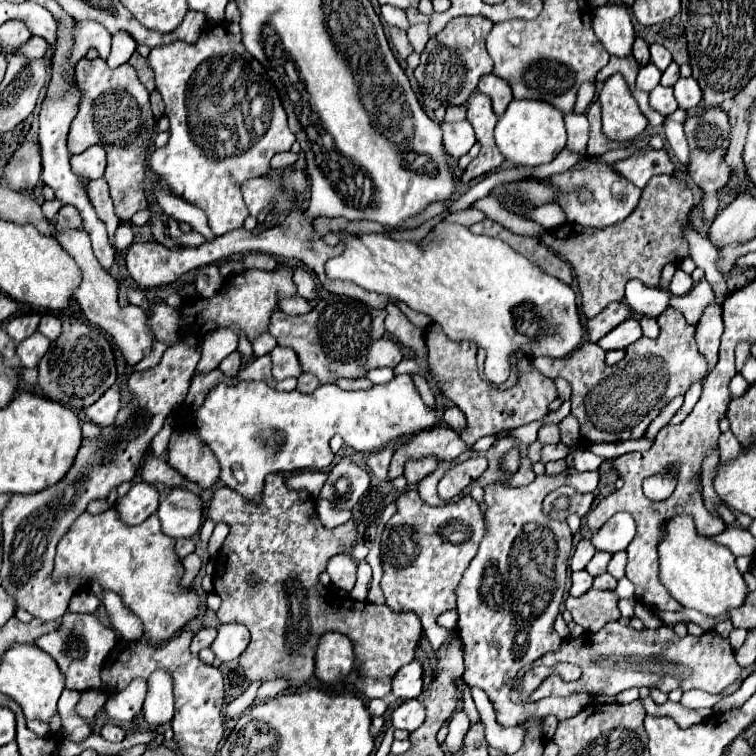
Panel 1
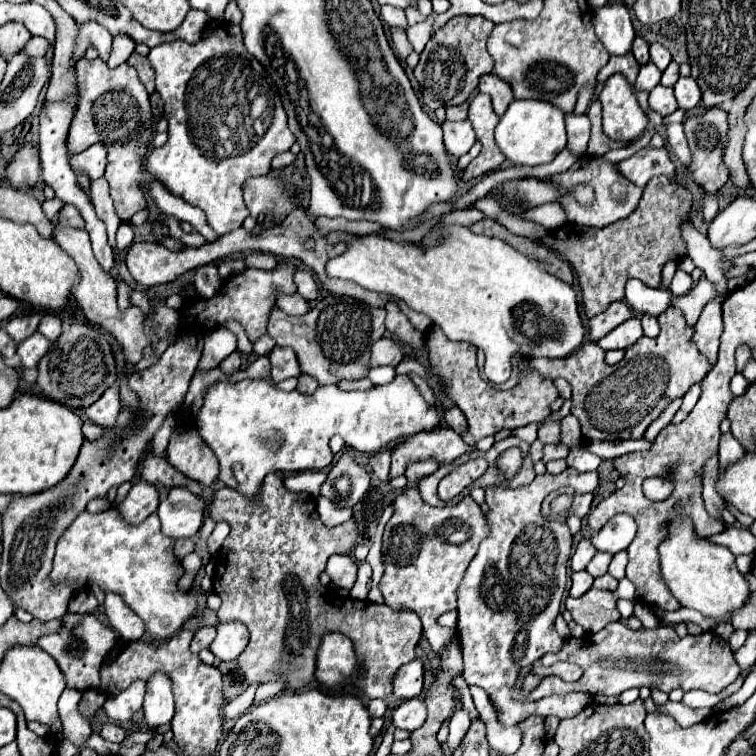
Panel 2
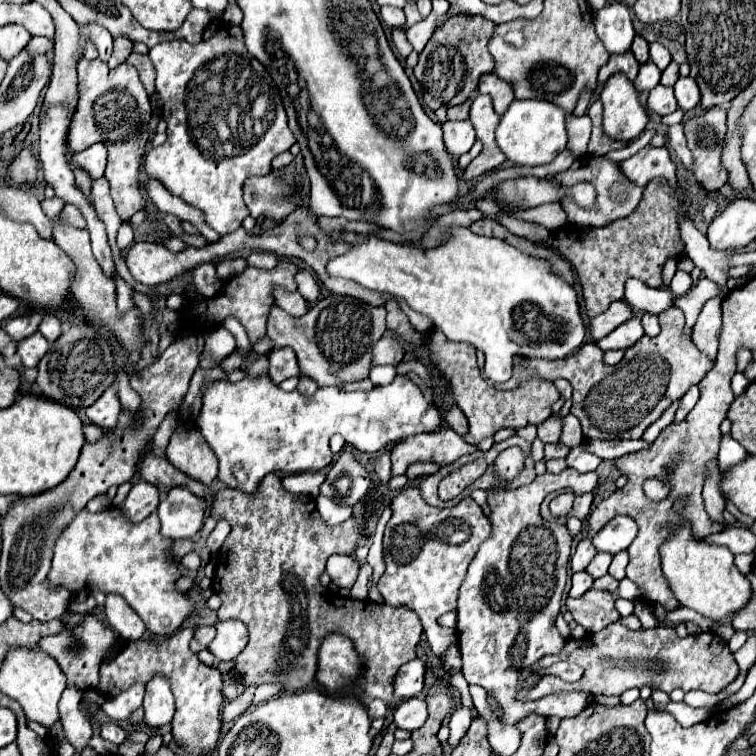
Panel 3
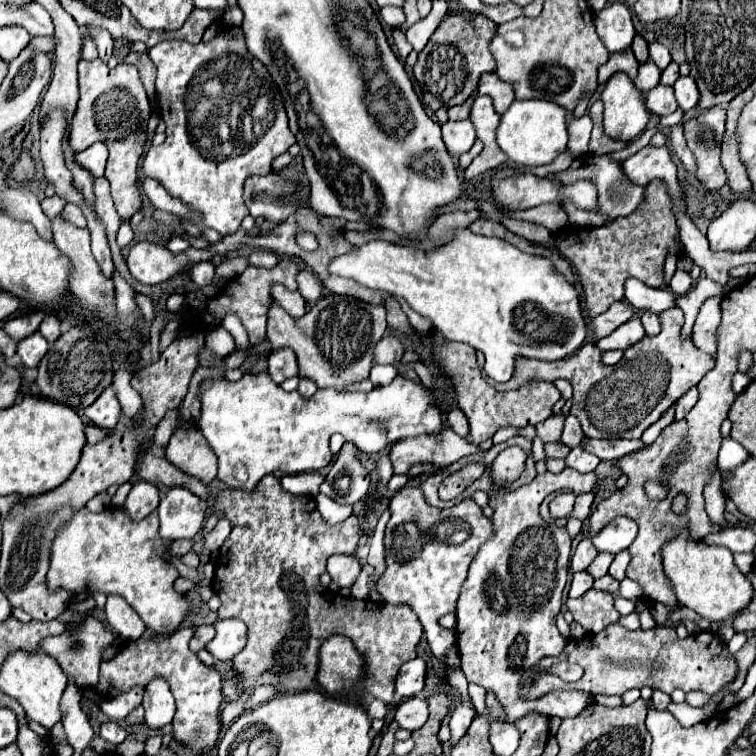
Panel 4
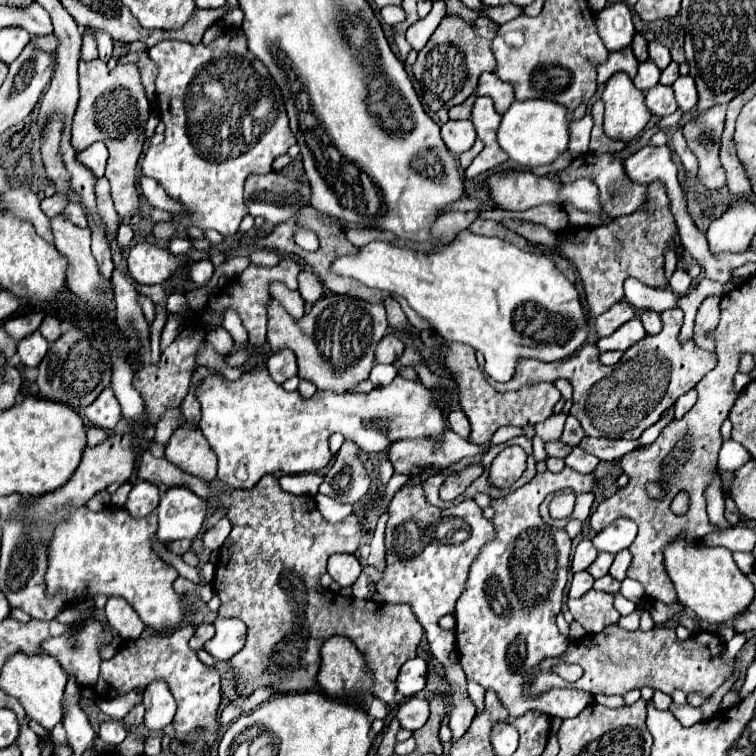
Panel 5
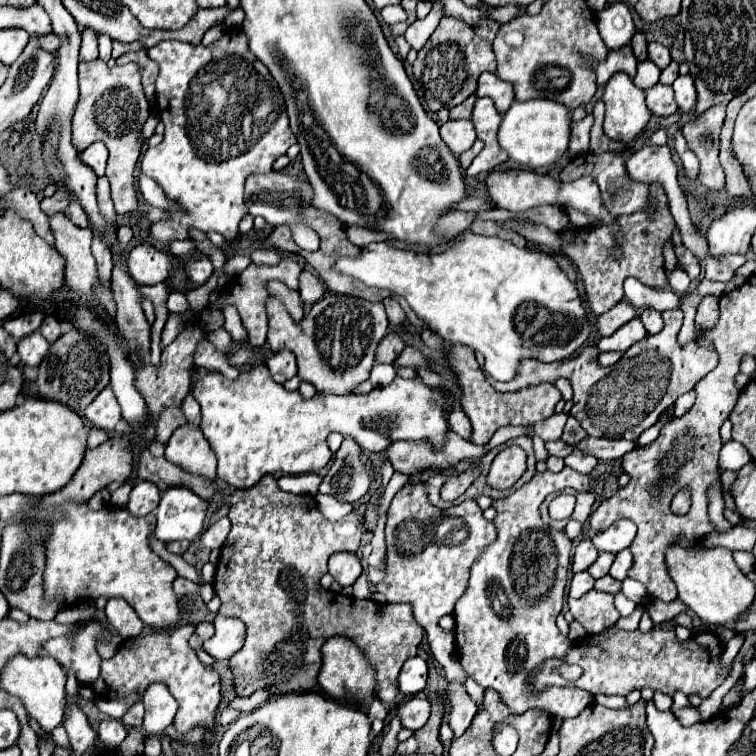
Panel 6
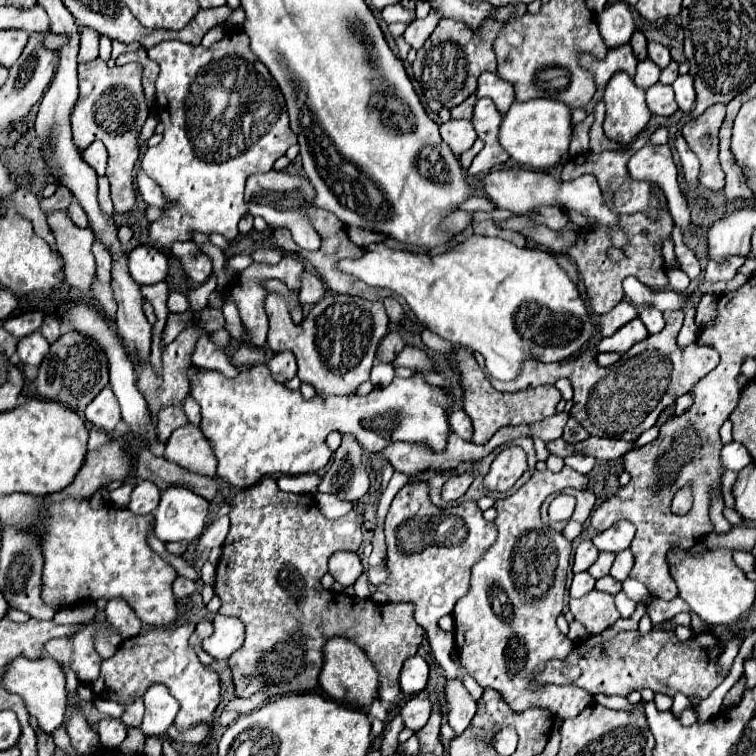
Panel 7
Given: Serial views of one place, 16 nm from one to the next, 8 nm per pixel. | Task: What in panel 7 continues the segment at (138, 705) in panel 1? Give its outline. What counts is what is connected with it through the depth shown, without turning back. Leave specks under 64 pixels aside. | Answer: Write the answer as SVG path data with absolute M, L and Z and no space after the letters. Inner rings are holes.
M94 700L96 708L108 716L122 716L126 710L124 702L114 702L114 700Z

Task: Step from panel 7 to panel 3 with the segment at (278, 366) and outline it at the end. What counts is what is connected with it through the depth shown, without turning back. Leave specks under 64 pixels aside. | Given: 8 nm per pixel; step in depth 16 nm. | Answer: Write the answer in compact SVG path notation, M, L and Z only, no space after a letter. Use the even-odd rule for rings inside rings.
M274 348L270 354L270 378L272 382L280 384L282 380L290 378L290 376L300 376L300 368L298 368L298 360L292 348Z

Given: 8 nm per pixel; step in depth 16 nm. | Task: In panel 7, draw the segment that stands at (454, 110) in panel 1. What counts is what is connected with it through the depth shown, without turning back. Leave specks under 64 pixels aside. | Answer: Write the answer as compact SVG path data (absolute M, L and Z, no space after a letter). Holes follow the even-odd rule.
M472 94L472 96L468 96L460 106L454 106L452 110L450 110L450 116L452 118L472 118L472 110L474 110L474 102L476 102L476 94Z

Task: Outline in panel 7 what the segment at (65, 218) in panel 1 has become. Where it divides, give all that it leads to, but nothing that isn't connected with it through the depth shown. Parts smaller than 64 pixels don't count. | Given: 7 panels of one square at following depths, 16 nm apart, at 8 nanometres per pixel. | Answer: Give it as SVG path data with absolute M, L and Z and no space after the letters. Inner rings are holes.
M74 200L68 208L66 208L66 214L68 214L68 218L76 224L76 226L80 226L80 228L88 228L88 218L86 218L86 212L82 210L82 206Z

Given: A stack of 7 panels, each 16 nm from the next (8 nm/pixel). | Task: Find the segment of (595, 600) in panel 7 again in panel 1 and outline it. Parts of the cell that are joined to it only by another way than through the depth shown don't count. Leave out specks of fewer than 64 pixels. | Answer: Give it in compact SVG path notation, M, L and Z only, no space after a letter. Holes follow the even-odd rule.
M588 590L580 598L568 598L566 610L570 610L576 624L588 632L598 632L606 622L618 620L618 596L612 590Z

